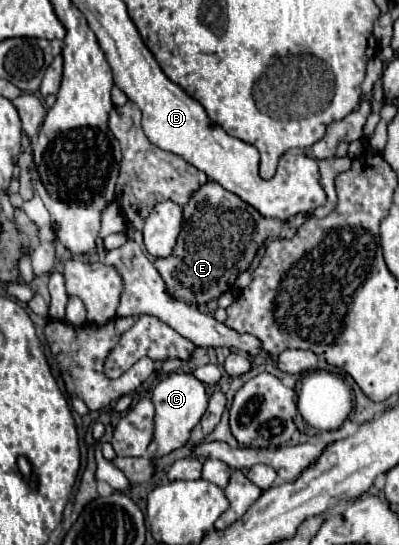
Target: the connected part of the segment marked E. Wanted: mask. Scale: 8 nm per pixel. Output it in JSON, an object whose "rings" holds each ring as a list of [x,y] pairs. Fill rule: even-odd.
{"rings":[[[208,181],[204,187],[200,187],[200,191],[196,191],[196,195],[192,195],[188,205],[184,207],[184,225],[182,225],[182,233],[178,235],[178,243],[176,243],[174,253],[168,259],[156,259],[154,265],[156,265],[158,273],[162,275],[162,279],[166,281],[170,295],[174,295],[176,299],[186,301],[188,305],[206,303],[206,301],[218,299],[224,291],[230,289],[236,275],[250,267],[258,247],[264,241],[270,241],[274,237],[292,237],[296,227],[306,219],[307,215],[302,213],[294,216],[294,219],[290,219],[290,221],[266,219],[254,207],[244,203],[240,197],[226,191],[222,185],[218,185],[214,181]]]}

